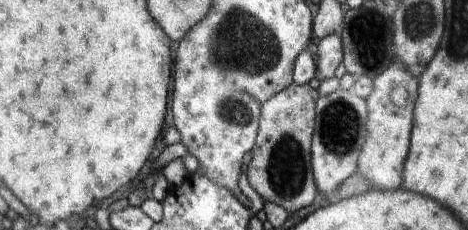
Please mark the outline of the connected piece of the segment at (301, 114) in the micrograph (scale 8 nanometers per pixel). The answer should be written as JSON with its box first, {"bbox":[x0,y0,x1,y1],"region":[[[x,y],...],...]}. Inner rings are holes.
{"bbox":[246,83,318,213],"region":[[[292,83],[262,103],[256,143],[249,153],[246,176],[263,203],[276,203],[289,213],[304,209],[318,193],[312,171],[311,141],[315,130],[318,91],[310,85]]]}

